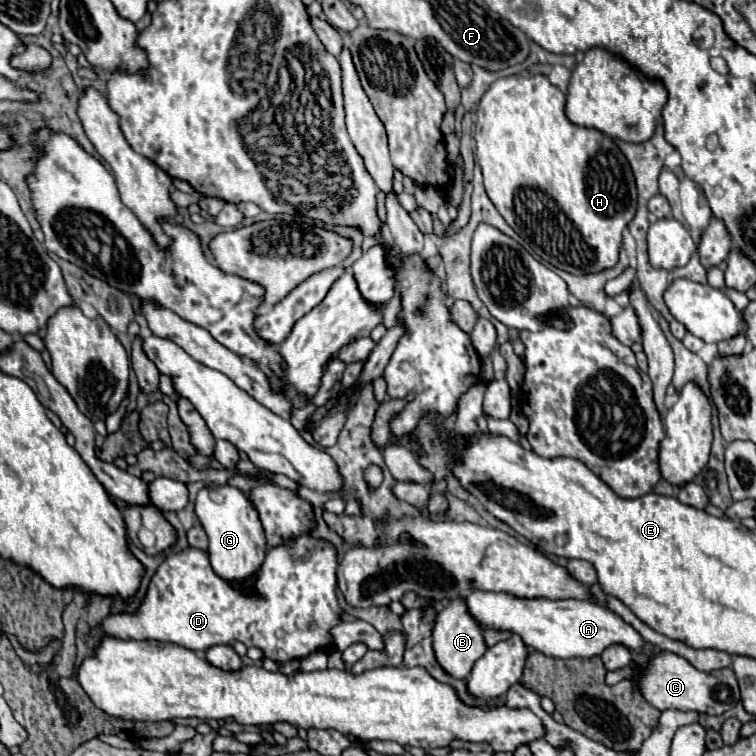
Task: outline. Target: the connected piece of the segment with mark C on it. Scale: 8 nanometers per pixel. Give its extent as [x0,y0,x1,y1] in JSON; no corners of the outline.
[633,653,739,715]

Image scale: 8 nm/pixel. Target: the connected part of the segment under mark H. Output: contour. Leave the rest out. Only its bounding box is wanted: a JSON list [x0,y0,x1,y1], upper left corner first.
[473,75,637,275]

